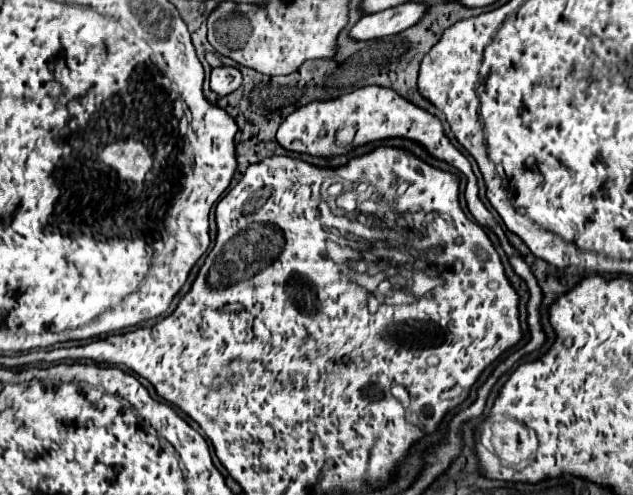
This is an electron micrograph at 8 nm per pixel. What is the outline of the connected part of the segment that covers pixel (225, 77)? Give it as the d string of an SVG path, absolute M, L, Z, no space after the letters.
M221 65L211 71L211 89L221 97L233 93L241 85L241 81L243 81L243 77L237 67Z

